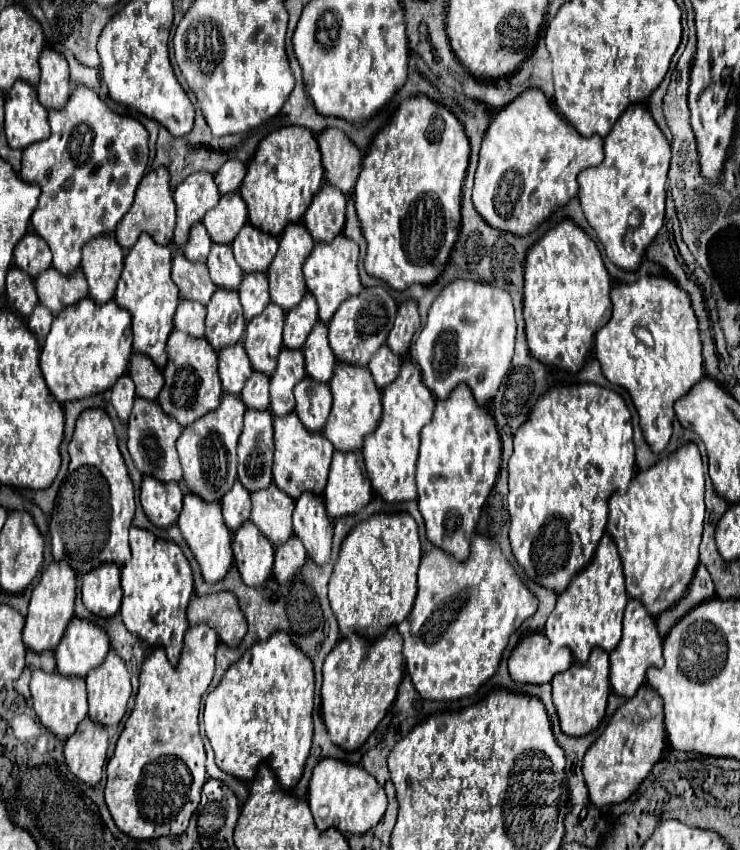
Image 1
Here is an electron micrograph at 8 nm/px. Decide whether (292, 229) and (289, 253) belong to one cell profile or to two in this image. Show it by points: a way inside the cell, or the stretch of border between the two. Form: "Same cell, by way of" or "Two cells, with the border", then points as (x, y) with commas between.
Same cell, by way of (289, 241)

